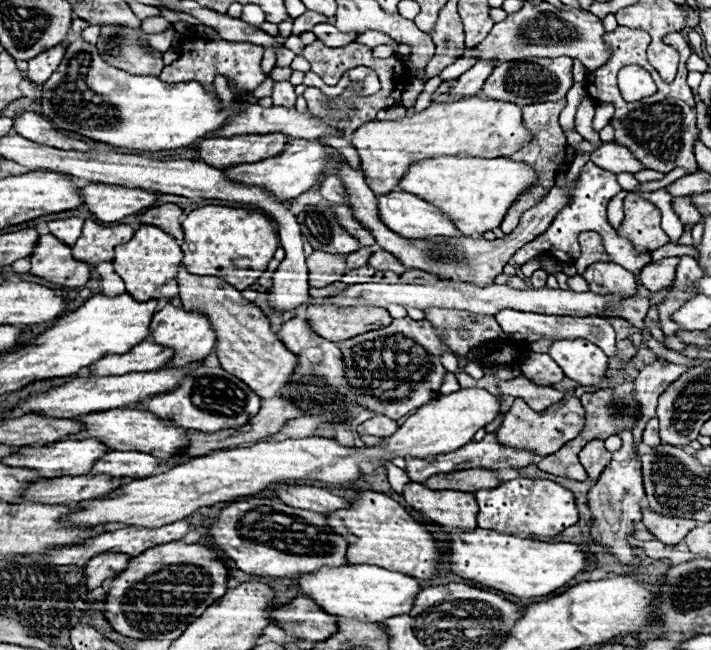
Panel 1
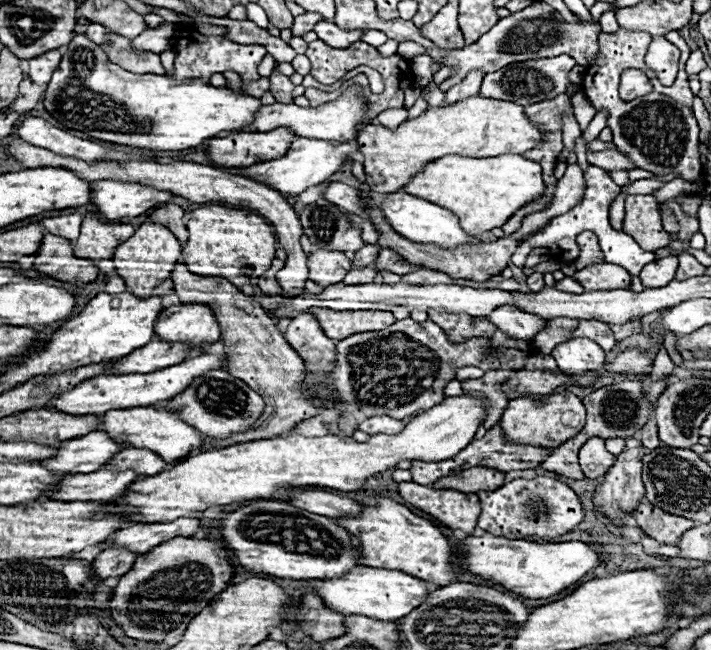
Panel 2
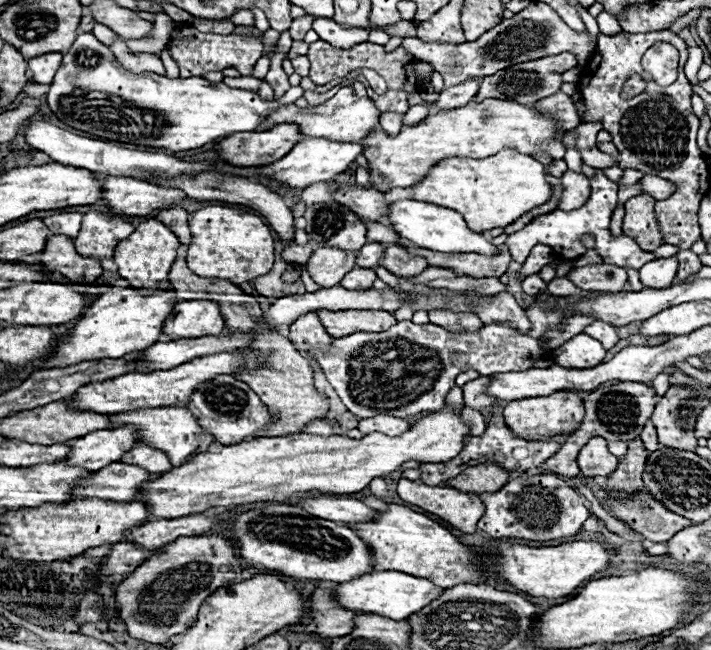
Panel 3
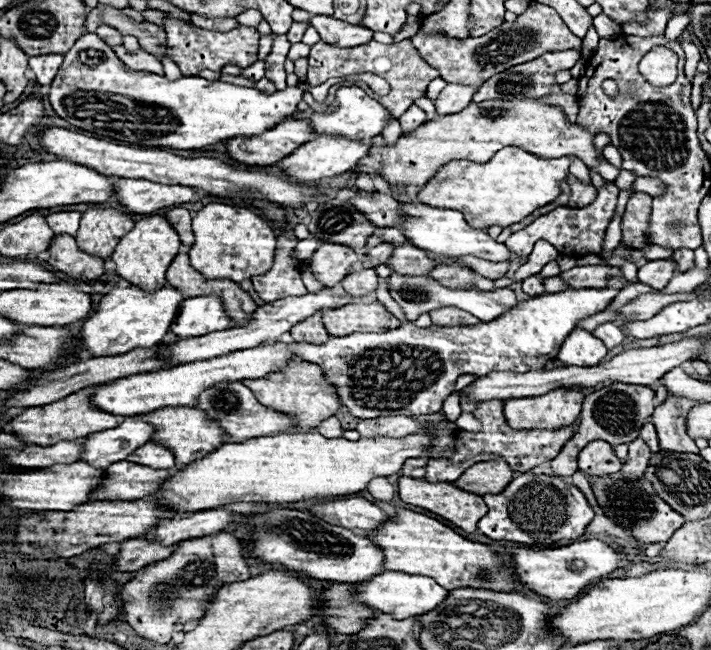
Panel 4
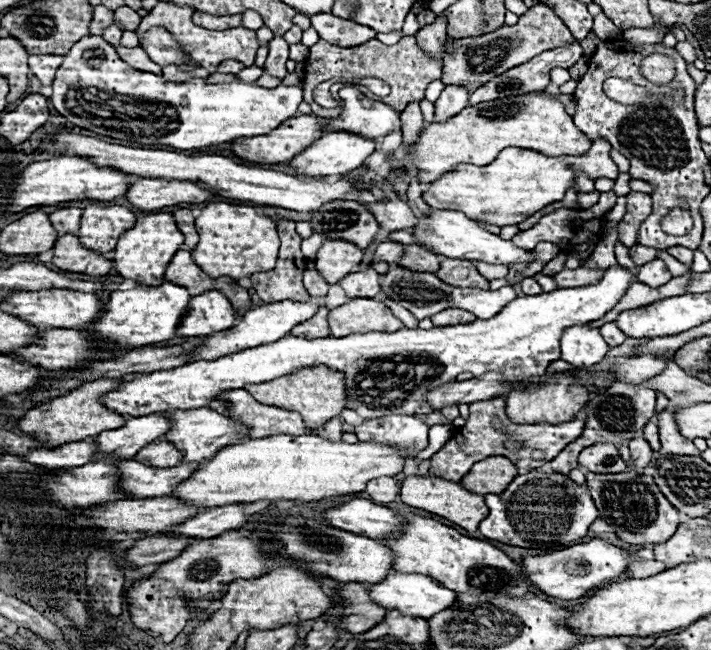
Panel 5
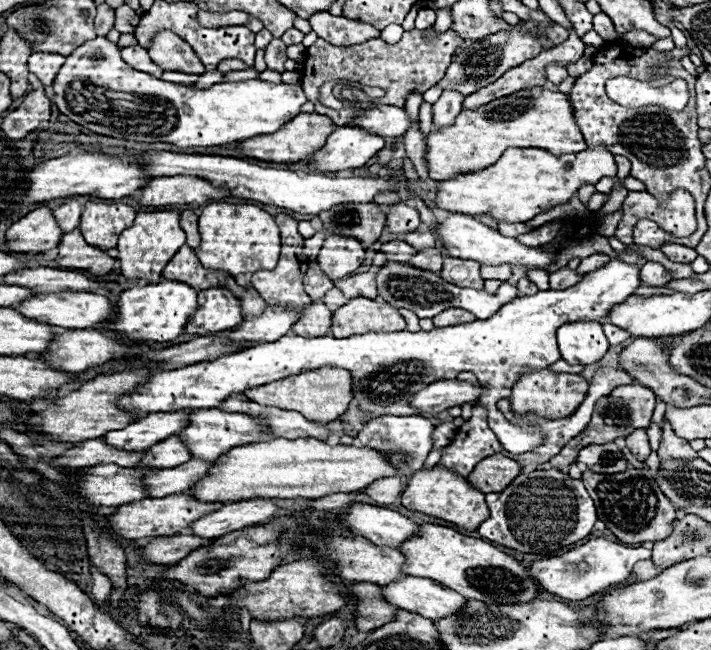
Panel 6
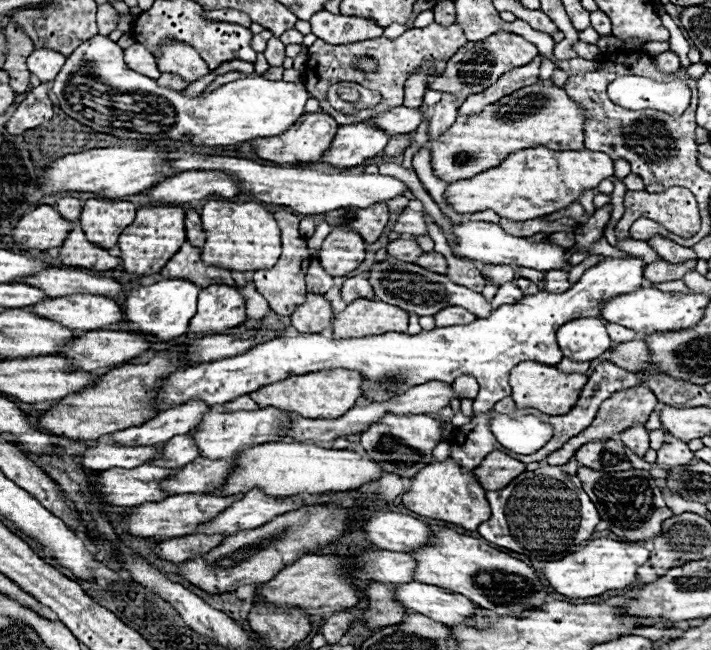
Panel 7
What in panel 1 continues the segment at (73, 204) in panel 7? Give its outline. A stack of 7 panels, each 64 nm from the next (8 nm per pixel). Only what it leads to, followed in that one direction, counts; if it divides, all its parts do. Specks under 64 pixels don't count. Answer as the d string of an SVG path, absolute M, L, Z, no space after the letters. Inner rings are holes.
M72 216L72 218L64 218L64 220L50 220L48 222L48 228L50 228L50 234L54 234L64 244L70 244L72 246L80 238L82 222L84 222L82 218Z

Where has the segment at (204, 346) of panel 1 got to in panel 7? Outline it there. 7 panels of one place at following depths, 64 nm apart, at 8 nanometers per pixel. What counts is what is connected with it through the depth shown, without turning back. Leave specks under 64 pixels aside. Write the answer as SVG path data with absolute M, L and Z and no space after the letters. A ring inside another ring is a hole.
M212 284L208 288L204 288L204 292L200 292L200 300L198 300L198 312L192 318L190 324L190 332L222 332L228 328L234 328L242 322L246 322L246 300L242 298L240 290L236 286L228 286L228 284Z

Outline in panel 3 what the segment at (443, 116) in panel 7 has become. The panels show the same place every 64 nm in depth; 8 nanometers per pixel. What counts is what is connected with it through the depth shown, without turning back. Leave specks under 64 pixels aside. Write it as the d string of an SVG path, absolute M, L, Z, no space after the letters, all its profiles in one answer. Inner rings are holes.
M468 80L456 86L448 86L440 92L440 98L436 100L438 110L454 110L464 104L468 104L478 92L478 80Z

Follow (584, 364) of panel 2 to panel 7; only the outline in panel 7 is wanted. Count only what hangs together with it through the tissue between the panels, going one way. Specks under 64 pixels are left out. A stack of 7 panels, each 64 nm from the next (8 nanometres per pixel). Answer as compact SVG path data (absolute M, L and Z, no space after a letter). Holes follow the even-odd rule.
M600 318L570 320L558 330L556 336L564 356L576 362L594 360L610 348L610 338Z

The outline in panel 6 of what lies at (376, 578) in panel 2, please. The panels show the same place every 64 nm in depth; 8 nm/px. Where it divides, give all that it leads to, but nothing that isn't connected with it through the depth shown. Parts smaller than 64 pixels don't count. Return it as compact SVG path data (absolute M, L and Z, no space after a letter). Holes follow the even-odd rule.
M408 576L384 586L384 598L396 608L420 614L430 620L454 616L466 608L466 598L428 578Z

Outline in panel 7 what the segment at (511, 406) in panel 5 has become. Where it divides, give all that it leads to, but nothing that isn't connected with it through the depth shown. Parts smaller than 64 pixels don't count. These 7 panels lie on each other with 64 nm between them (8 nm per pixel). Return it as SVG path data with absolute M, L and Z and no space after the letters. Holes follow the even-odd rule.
M520 362L510 372L510 386L512 386L512 398L518 408L538 408L544 414L560 416L572 408L572 404L578 400L580 388L584 388L588 376L586 374L564 374L556 366L540 364L540 362Z

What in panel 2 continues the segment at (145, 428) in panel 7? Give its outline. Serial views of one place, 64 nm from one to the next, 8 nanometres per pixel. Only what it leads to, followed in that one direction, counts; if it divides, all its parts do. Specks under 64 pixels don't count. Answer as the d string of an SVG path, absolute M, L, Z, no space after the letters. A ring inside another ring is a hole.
M96 430L86 436L60 442L58 454L54 458L42 460L40 464L52 468L54 472L88 474L100 470L120 450L122 450L120 442L116 442L106 432Z

